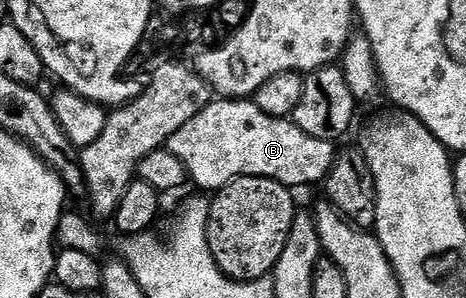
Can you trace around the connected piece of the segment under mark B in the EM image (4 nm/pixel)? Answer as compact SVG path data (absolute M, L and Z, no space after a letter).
M249 98L214 99L187 126L171 134L167 147L183 162L188 179L209 194L244 176L274 180L290 190L298 190L304 184L320 185L329 175L339 151L334 141L303 134L292 119L263 114Z

